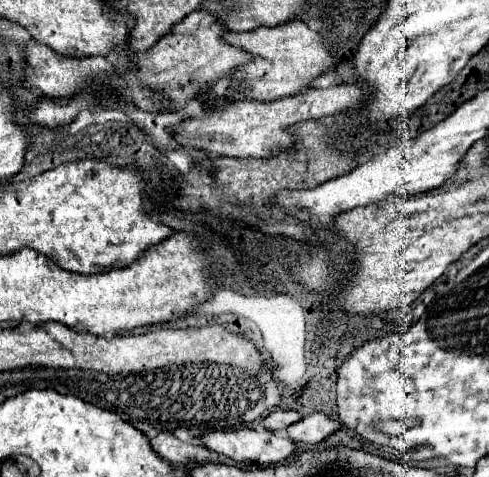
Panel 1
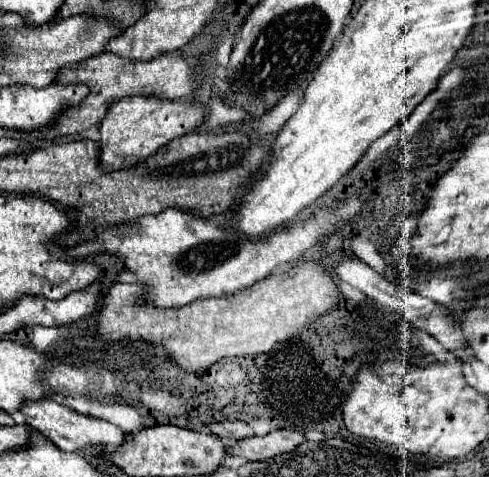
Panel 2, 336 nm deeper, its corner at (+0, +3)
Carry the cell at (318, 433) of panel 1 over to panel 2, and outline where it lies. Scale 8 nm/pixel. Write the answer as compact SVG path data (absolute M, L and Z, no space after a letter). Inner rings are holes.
M274 430L266 436L252 436L236 442L228 448L228 454L244 460L268 460L296 450L304 440L304 434L296 430Z

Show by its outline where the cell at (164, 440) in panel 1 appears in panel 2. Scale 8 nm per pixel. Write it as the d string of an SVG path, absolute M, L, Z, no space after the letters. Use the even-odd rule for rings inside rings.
M32 400L32 402L26 402L20 408L20 412L22 412L22 416L24 416L24 420L26 420L26 424L30 428L40 432L48 440L52 440L62 452L76 452L76 450L88 448L88 444L96 446L96 448L114 450L116 446L122 444L124 432L118 426L108 424L108 422L98 420L98 418L90 418L90 416L78 414L78 412L74 412L70 408L64 408L64 406L56 404L54 400Z

